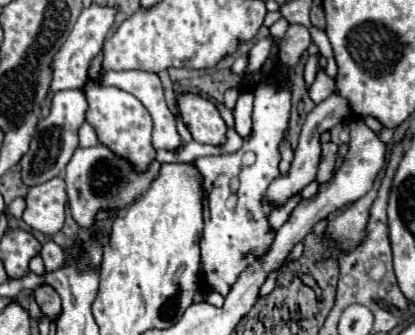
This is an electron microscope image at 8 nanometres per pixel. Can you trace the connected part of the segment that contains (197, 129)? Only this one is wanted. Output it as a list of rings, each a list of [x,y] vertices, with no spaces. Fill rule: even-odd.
[[[182,94],[176,108],[196,142],[212,146],[222,146],[226,142],[226,122],[212,102],[196,94]]]

